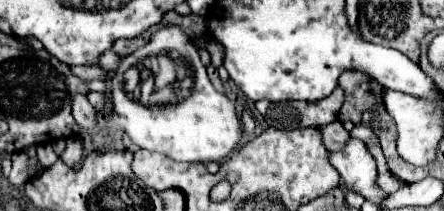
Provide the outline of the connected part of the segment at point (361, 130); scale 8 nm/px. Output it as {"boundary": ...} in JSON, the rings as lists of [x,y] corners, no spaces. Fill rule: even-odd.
{"boundary":[[[366,111],[366,113],[364,113],[362,123],[360,123],[360,125],[356,125],[356,127],[350,131],[350,135],[352,135],[354,139],[360,139],[360,141],[364,141],[364,143],[366,143],[368,151],[370,151],[370,153],[372,153],[372,157],[376,159],[378,173],[388,173],[388,165],[386,165],[386,161],[384,161],[384,155],[382,155],[382,149],[380,149],[378,137],[374,135],[372,125],[370,125],[370,119],[372,119],[372,117],[374,117],[374,111]]]}

